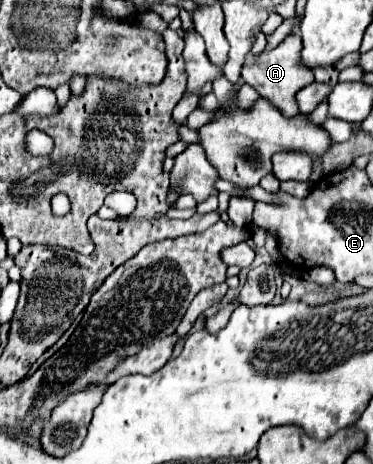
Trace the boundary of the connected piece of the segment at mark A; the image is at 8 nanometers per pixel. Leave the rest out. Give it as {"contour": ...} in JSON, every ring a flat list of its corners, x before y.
{"contour":[[288,34,276,48,260,52,256,56,254,64,248,64,242,68,242,80,246,84,250,84,252,88,256,88,256,92,260,96,266,96,270,102,274,102,274,106,278,106,282,110,282,114,286,114,286,116,300,112,294,96,302,86,308,86,314,80,312,70,306,70,306,66,298,66,298,50,302,50,300,36]]}

